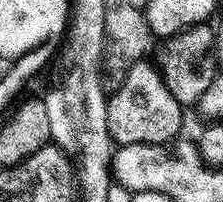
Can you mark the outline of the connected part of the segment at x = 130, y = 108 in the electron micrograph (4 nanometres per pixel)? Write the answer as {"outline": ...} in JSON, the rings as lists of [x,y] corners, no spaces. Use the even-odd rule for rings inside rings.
{"outline":[[[143,59],[132,63],[132,71],[124,75],[118,89],[109,94],[107,103],[107,131],[115,146],[132,143],[160,143],[175,140],[182,129],[184,107],[172,99],[172,91],[164,87],[153,60]]]}

